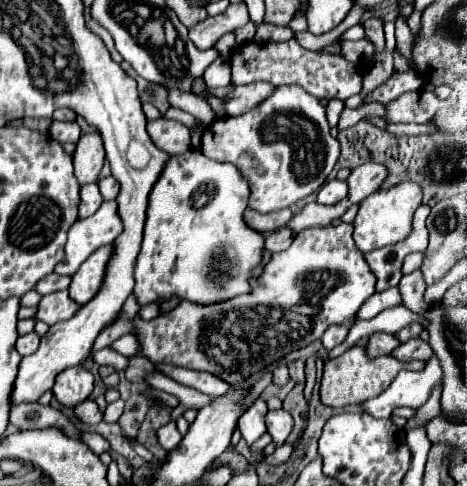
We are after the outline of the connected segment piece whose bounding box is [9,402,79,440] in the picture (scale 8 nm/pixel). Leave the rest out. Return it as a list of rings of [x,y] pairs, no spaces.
[[[29,402],[29,404],[13,404],[9,420],[13,426],[19,430],[29,430],[29,428],[47,428],[47,426],[57,426],[61,428],[67,436],[73,436],[79,440],[79,432],[75,426],[63,416],[59,410],[53,410],[49,406],[41,406],[39,402]]]

